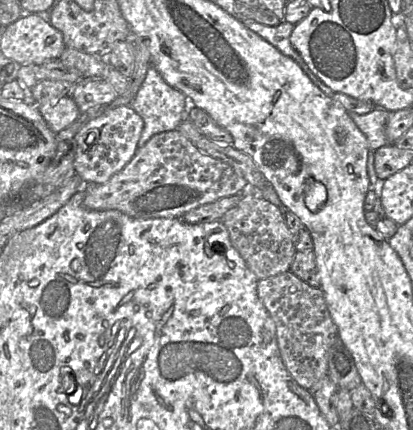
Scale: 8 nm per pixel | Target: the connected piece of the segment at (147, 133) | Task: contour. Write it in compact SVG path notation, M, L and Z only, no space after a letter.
M151 65L130 106L143 120L143 131L138 142L138 148L141 148L154 135L176 130L187 118L191 105L188 98L168 85Z

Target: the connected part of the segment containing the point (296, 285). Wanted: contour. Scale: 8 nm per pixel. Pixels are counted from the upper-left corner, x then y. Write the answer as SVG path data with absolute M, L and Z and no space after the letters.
M287 271L258 280L257 293L275 324L283 365L300 386L313 394L314 386L328 376L328 351L338 336L323 291Z

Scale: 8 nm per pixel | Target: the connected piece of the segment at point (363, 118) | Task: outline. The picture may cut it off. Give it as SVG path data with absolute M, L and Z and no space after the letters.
M374 108L367 114L349 113L360 131L366 136L370 150L376 150L388 144L385 134L389 111L382 108Z

